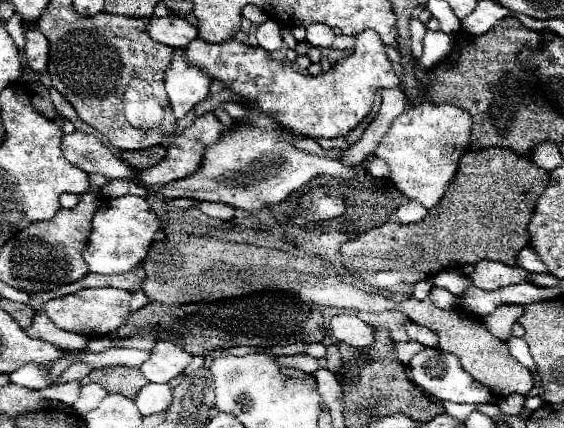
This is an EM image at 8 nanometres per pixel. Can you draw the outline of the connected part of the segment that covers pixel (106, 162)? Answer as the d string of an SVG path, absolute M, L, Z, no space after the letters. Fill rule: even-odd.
M72 132L62 138L62 152L68 162L78 166L88 174L102 174L106 178L120 178L128 182L138 182L134 168L116 158L108 146L96 140L92 134Z

